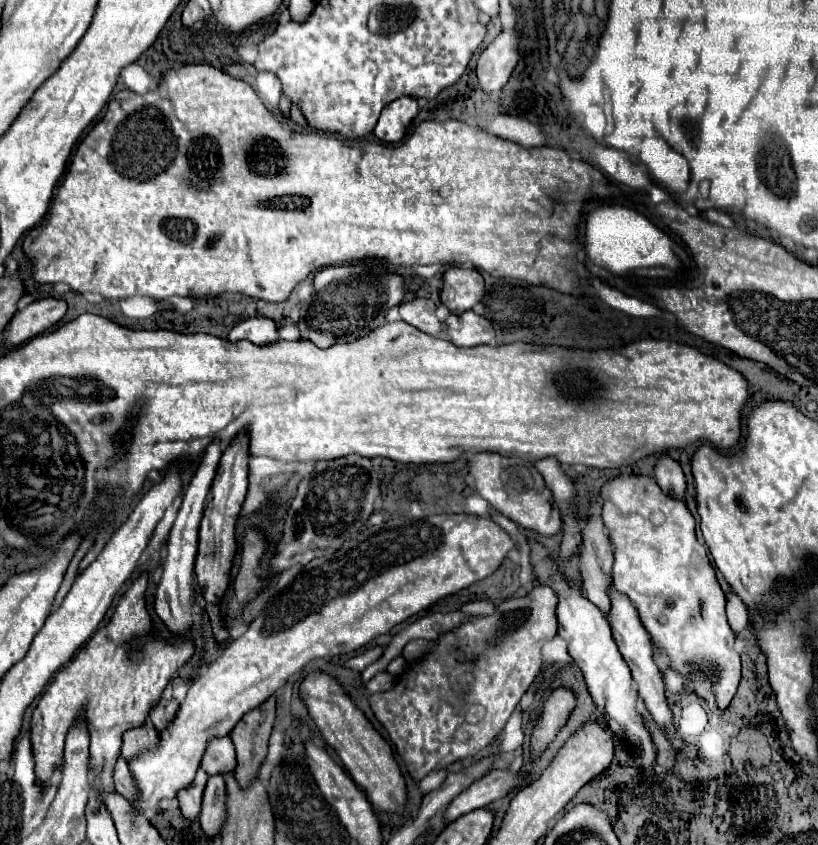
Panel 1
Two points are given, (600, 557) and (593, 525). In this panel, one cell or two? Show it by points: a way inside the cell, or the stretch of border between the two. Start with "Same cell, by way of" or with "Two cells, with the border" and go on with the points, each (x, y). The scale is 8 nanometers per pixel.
Same cell, by way of (598, 541)

